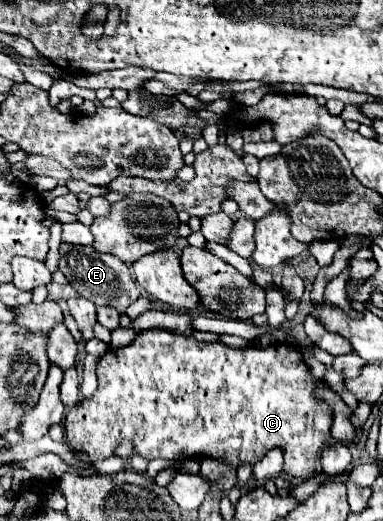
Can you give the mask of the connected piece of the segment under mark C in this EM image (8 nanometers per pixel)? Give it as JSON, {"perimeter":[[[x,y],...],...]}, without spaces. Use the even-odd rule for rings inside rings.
{"perimeter":[[[148,329],[148,331],[140,331],[136,335],[136,339],[122,347],[122,349],[110,349],[108,353],[104,353],[98,361],[98,389],[96,393],[90,397],[90,399],[84,399],[82,403],[78,403],[78,407],[72,407],[66,417],[64,417],[64,429],[66,429],[66,443],[72,445],[72,447],[82,447],[88,457],[92,461],[100,461],[100,459],[106,459],[114,453],[116,445],[122,441],[122,439],[130,439],[134,441],[134,447],[136,447],[136,453],[142,455],[144,459],[174,459],[174,461],[180,461],[180,459],[190,459],[190,457],[212,457],[212,459],[224,459],[228,465],[234,465],[234,469],[238,469],[242,463],[250,463],[254,465],[256,461],[260,461],[270,449],[282,449],[284,451],[284,469],[282,473],[290,475],[290,477],[296,477],[296,479],[308,479],[314,475],[316,471],[316,459],[318,459],[318,453],[322,451],[324,445],[328,445],[332,439],[330,439],[330,427],[332,427],[332,407],[314,395],[320,379],[314,379],[300,349],[294,347],[294,345],[288,345],[288,343],[272,343],[264,349],[260,347],[244,347],[244,349],[234,349],[234,347],[228,347],[224,343],[202,343],[202,341],[196,341],[194,337],[184,337],[184,335],[176,335],[172,331],[164,331],[164,329]]]}

